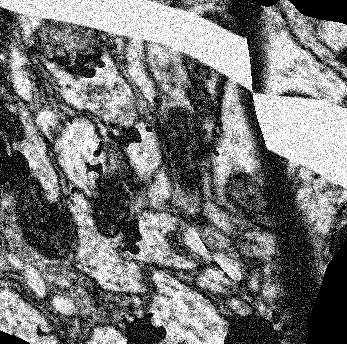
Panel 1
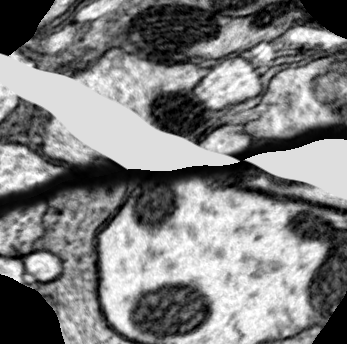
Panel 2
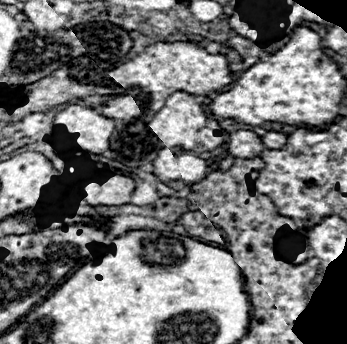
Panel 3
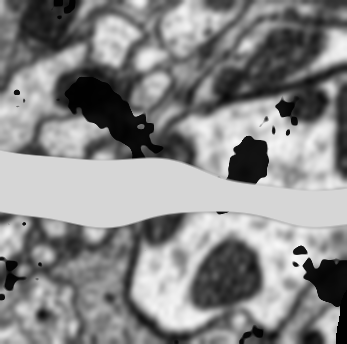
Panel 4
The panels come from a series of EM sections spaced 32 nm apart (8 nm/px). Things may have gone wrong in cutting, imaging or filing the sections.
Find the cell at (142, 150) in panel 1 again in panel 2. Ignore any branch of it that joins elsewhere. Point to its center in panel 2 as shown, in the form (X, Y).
(223, 142)

